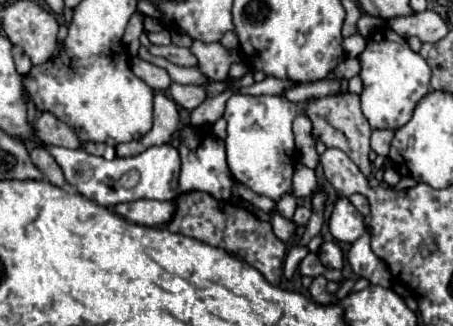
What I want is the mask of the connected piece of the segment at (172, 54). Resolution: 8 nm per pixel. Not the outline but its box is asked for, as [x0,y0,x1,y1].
[141,33,197,67]

